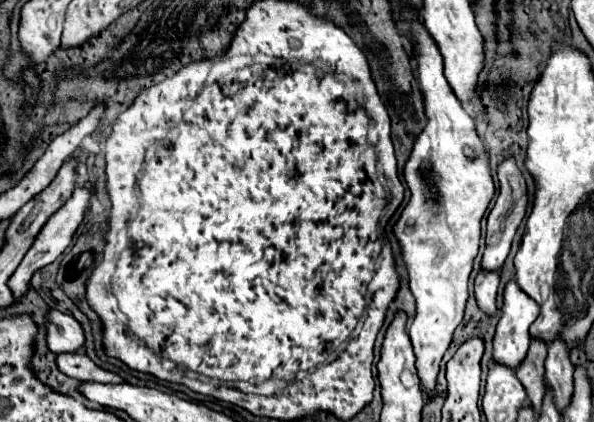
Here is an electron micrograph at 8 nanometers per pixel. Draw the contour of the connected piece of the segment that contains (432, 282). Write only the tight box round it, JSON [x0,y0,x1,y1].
[395,18,495,398]

